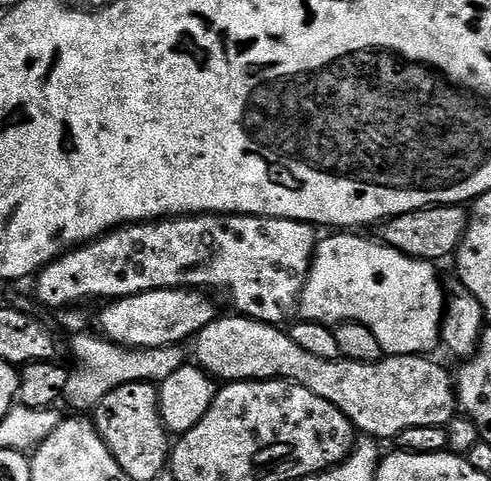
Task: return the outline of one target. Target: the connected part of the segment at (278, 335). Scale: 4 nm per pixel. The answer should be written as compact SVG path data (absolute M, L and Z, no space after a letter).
M218 316L214 322L207 324L197 337L192 339L193 354L196 365L200 366L210 378L222 383L230 382L265 382L268 378L282 378L295 384L303 384L307 392L323 396L327 404L335 404L353 421L354 427L362 435L370 434L373 438L396 439L407 428L427 428L428 426L448 426L458 413L455 378L429 356L419 354L394 354L382 356L377 362L356 362L339 357L335 360L322 360L312 352L299 348L295 340L280 325L271 322L257 322L254 318Z

